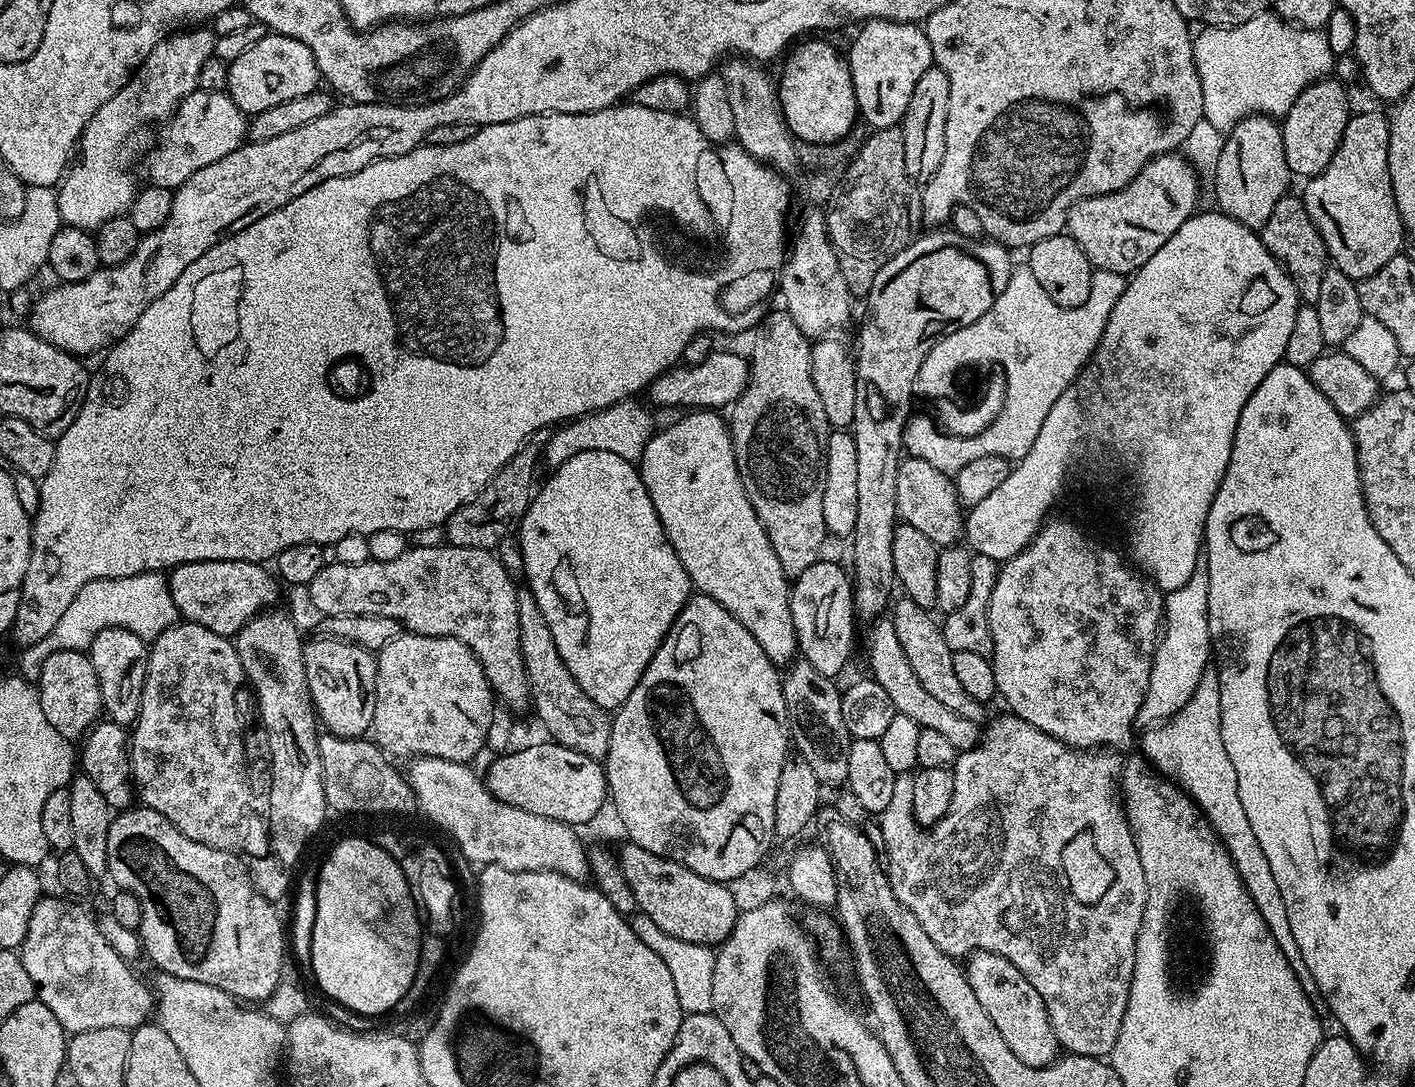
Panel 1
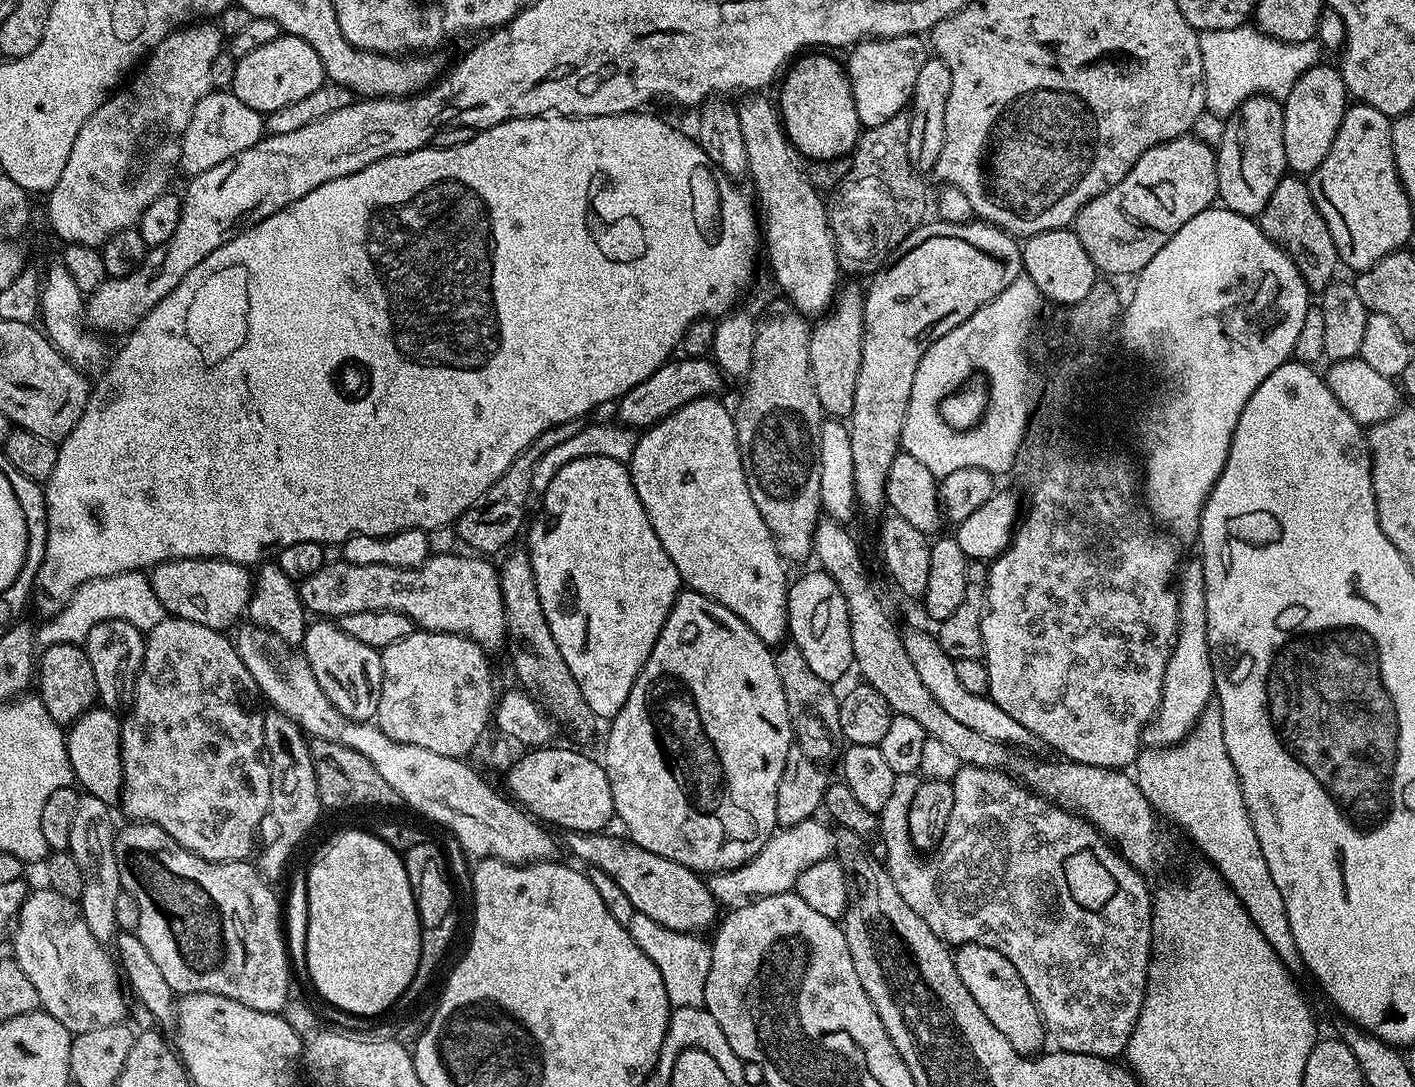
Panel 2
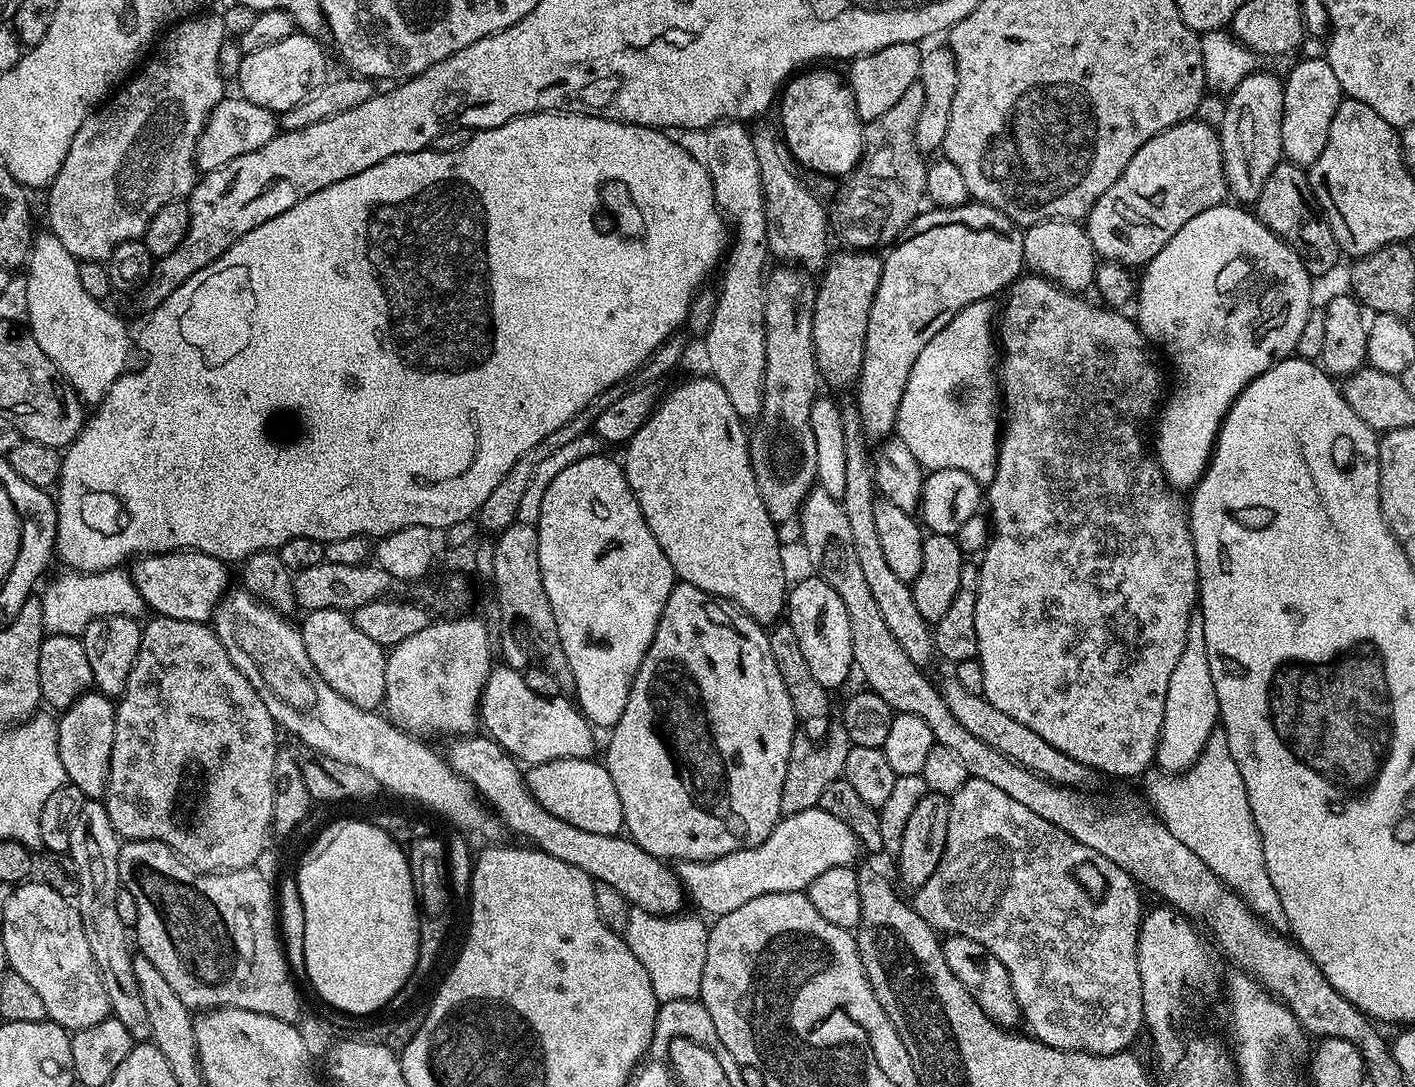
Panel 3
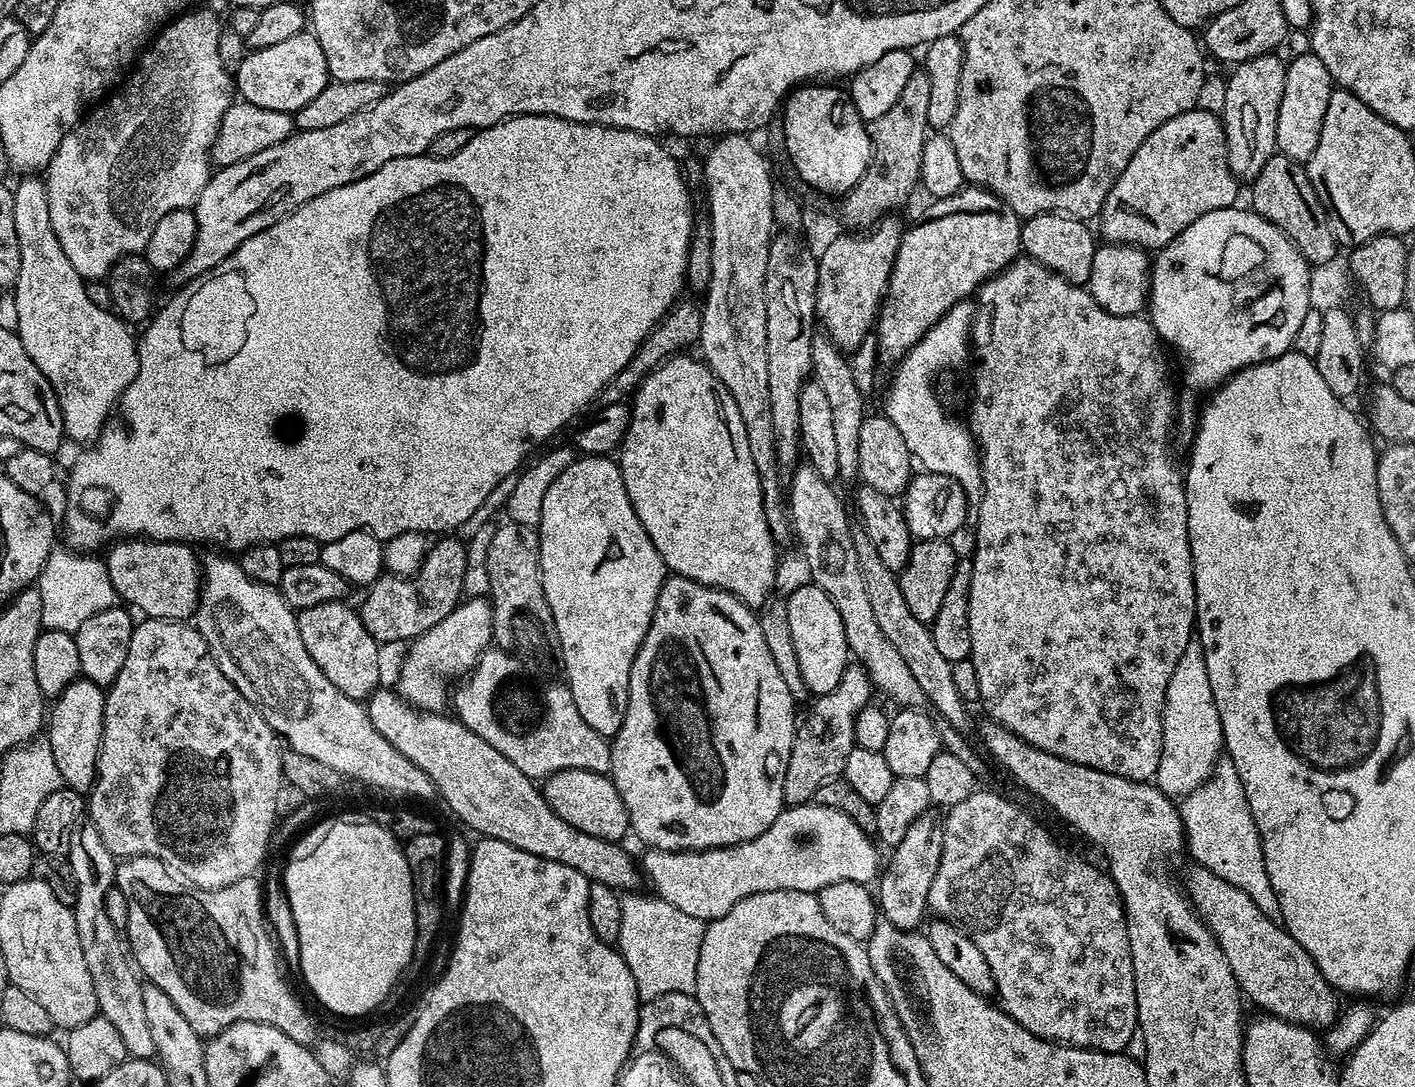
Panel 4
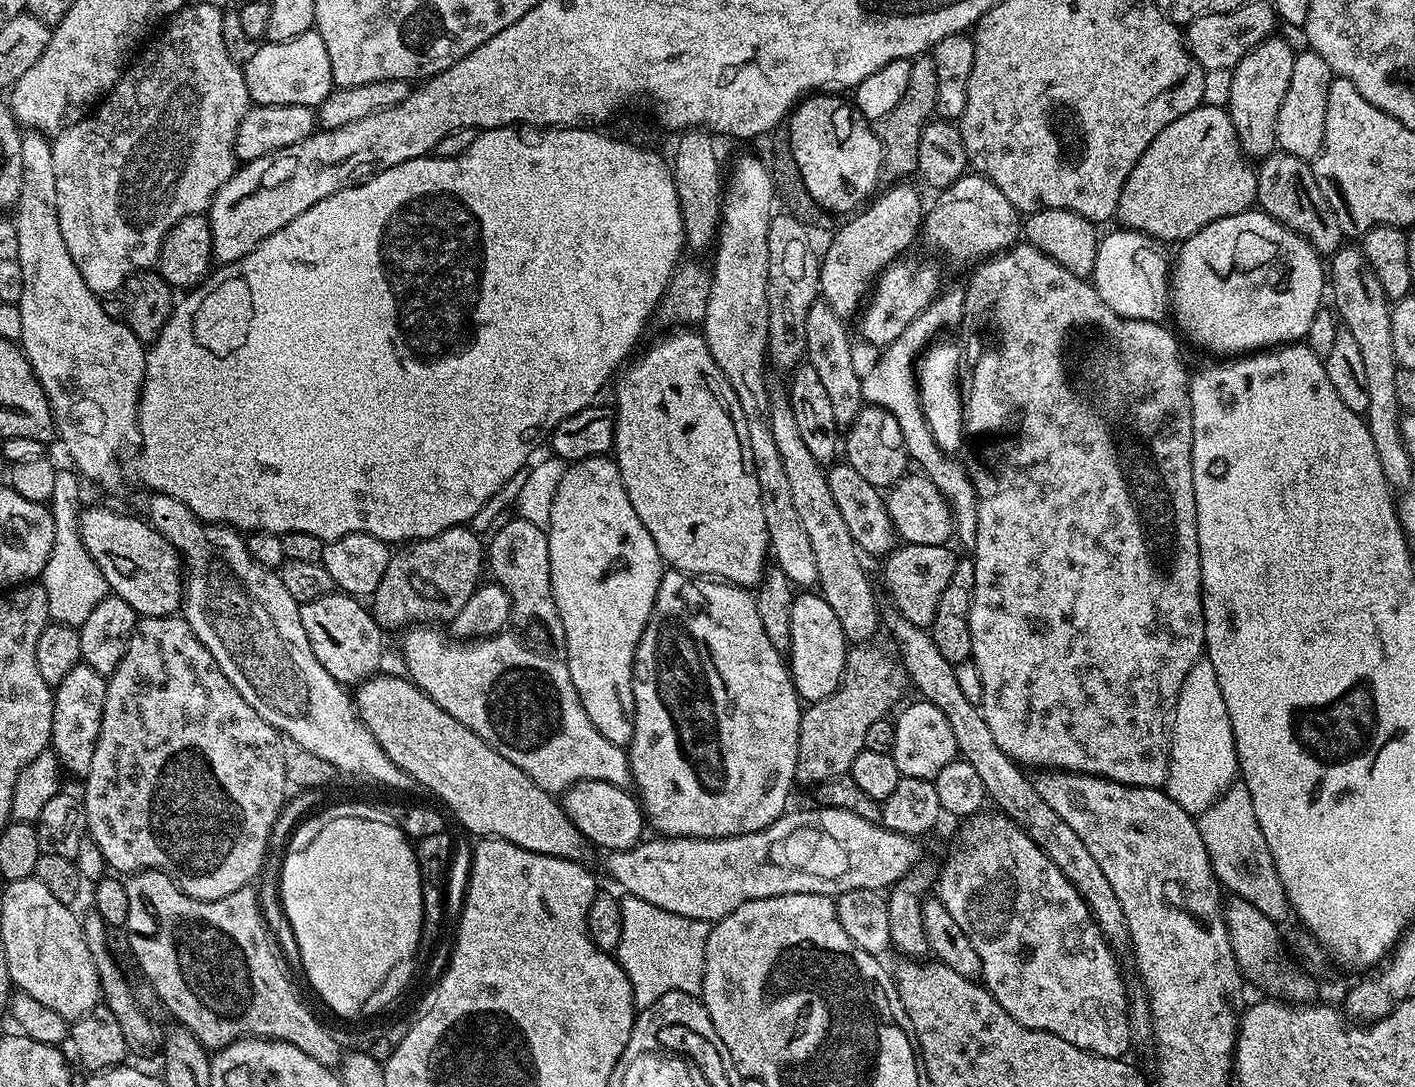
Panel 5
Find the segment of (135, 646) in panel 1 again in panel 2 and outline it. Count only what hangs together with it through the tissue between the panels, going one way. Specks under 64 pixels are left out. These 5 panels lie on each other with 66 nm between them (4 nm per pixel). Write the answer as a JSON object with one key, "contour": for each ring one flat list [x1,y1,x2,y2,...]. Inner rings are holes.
{"contour":[[107,620,98,622,98,626,90,630,87,640,82,645,90,658,90,667,94,670,94,682,99,703,114,713,120,714,131,709,134,686,142,670,144,638,145,633,130,626,130,622]]}

